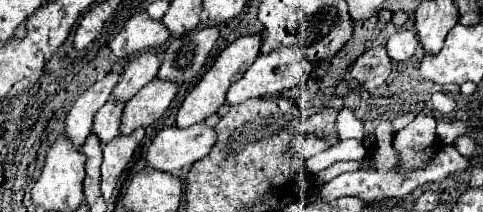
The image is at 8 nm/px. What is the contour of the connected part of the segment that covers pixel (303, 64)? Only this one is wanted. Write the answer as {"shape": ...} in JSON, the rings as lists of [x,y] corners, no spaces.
{"shape":[[[280,48],[270,54],[260,54],[254,60],[254,64],[244,72],[244,76],[230,86],[230,90],[226,94],[226,102],[228,104],[242,104],[250,98],[280,94],[282,90],[288,90],[292,86],[306,82],[310,78],[310,74],[312,74],[312,64],[306,60],[304,52],[300,52],[298,48]]]}

